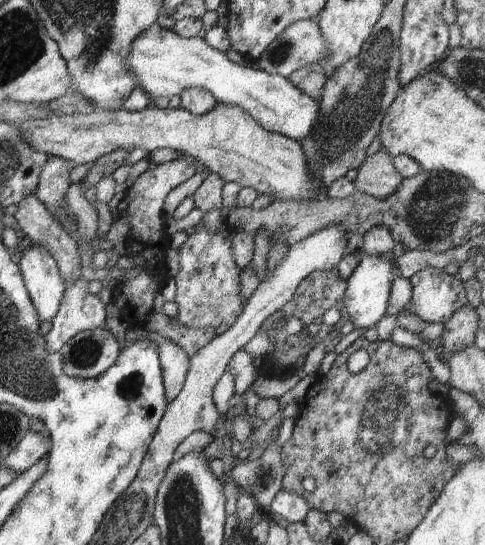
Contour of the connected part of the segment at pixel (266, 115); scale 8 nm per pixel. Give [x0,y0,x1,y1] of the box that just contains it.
[127,22,319,141]

